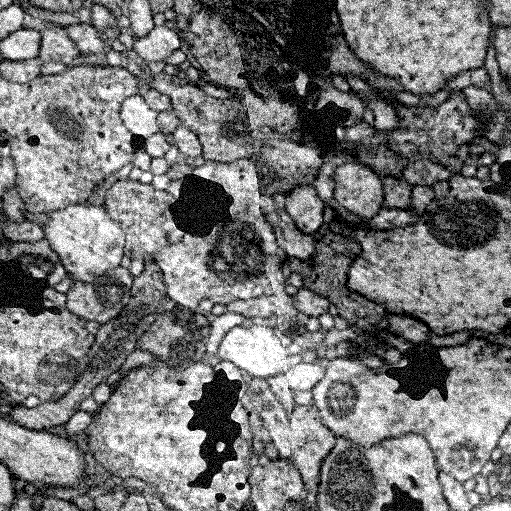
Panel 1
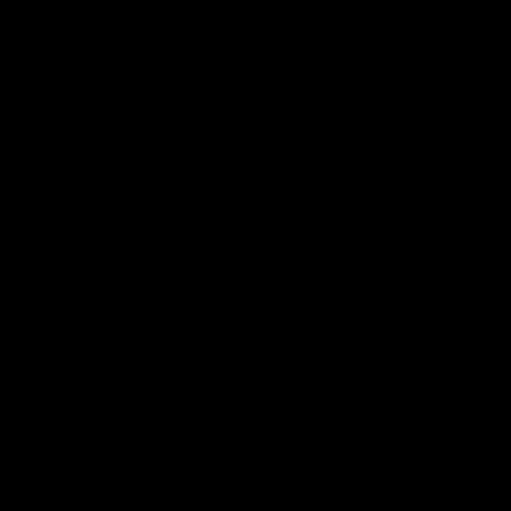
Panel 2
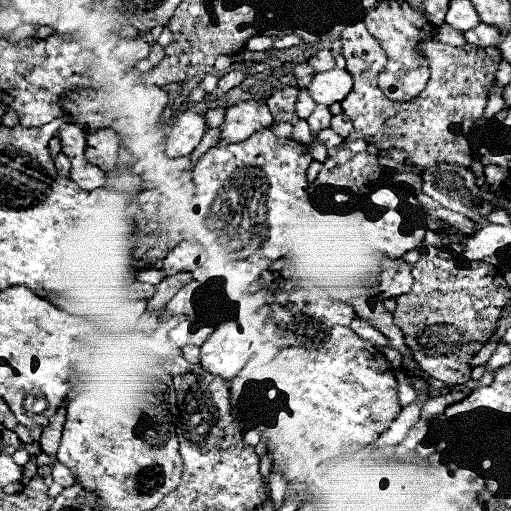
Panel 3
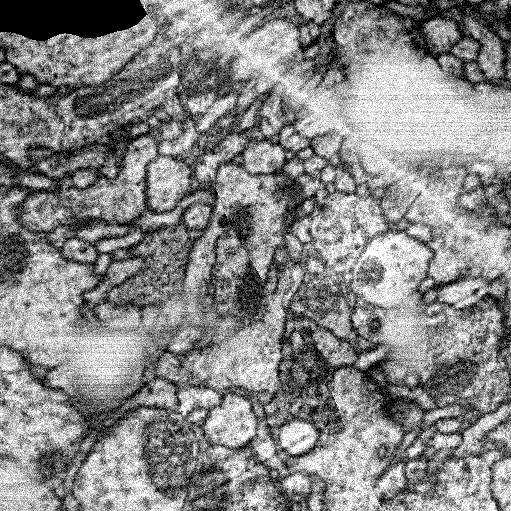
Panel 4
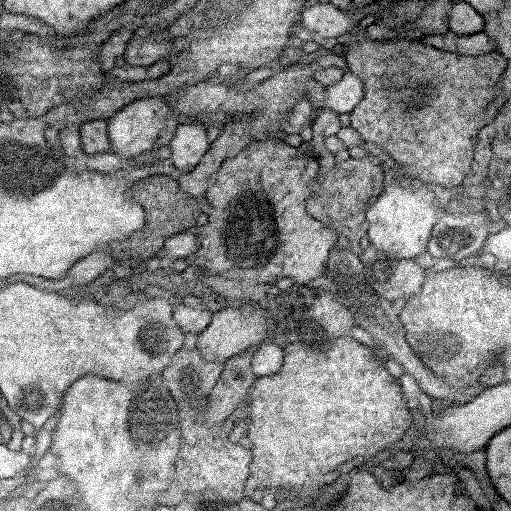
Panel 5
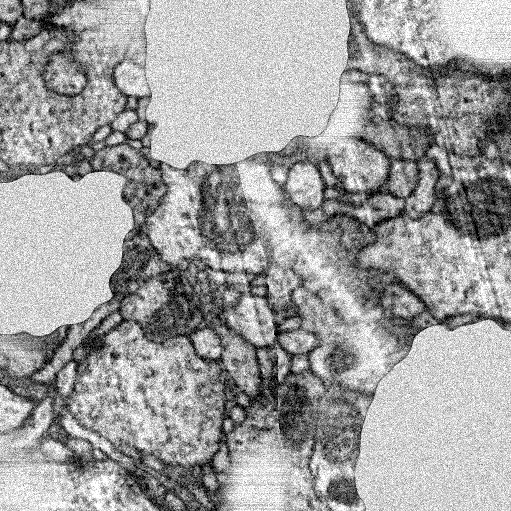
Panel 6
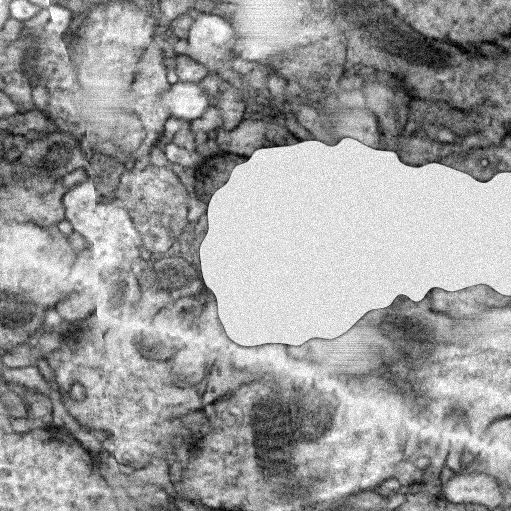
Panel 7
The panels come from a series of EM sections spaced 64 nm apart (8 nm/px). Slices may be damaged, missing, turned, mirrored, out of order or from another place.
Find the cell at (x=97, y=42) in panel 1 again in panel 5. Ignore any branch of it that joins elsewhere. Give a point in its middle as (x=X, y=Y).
(x=405, y=12)

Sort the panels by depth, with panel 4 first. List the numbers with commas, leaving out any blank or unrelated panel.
4, 7, 3, 6, 5, 1

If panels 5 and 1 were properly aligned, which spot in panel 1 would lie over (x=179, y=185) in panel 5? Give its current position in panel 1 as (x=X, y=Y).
(x=313, y=245)

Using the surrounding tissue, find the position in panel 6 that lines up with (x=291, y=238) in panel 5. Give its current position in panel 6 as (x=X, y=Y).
(x=184, y=222)

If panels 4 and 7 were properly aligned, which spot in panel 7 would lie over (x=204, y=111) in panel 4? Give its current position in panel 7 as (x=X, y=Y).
(x=300, y=96)

